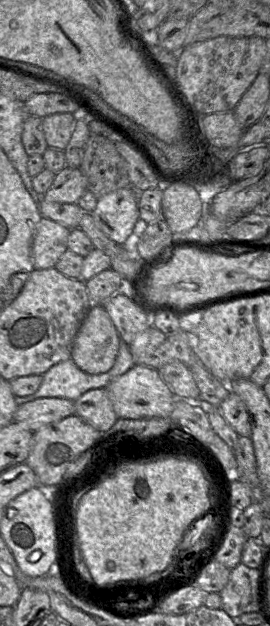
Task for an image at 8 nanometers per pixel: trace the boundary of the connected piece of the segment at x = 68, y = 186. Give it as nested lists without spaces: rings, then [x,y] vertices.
[[[64,167],[55,174],[43,199],[58,203],[76,203],[87,191],[87,181],[79,168]]]

